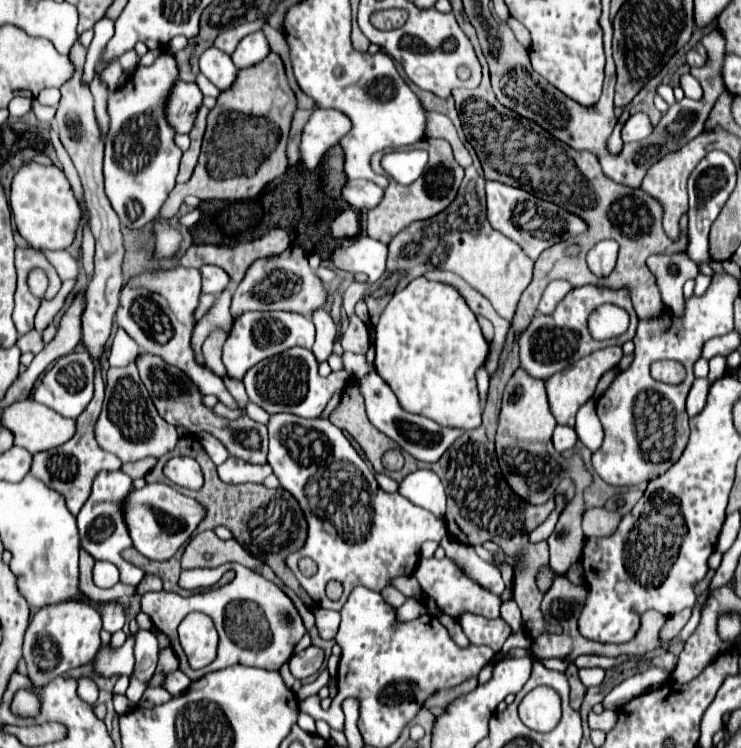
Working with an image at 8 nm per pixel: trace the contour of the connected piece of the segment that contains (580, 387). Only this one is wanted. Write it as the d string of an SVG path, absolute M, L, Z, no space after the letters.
M607 346L603 350L597 350L577 362L573 362L569 368L563 368L561 372L553 374L551 378L545 380L545 386L547 386L547 392L549 392L549 406L551 406L551 412L557 420L557 424L565 424L565 426L573 426L573 420L575 420L575 414L577 410L593 396L595 392L595 386L599 382L599 378L615 368L623 358L623 350L621 346Z

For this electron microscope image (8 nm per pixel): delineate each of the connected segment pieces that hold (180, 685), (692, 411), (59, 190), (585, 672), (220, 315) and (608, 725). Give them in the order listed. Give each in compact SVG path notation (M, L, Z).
M177 670L177 672L169 674L169 680L165 682L165 688L167 688L173 696L177 696L177 694L183 694L183 692L189 688L189 684L191 684L191 680L189 680L181 670Z
M697 378L689 390L687 396L687 414L693 418L701 412L701 408L707 404L707 394L709 394L711 382L707 378Z
M37 162L25 164L11 182L11 212L19 234L39 250L65 250L73 244L81 220L79 202L61 168Z
M581 668L579 678L581 678L581 682L603 682L605 670L601 670L601 668Z
M223 292L219 298L217 298L217 304L215 308L211 308L211 312L199 320L195 332L193 332L193 348L197 352L197 358L201 360L203 364L203 356L201 356L201 344L205 340L205 336L209 332L213 332L213 328L225 328L229 330L231 328L231 322L233 322L233 316L229 312L231 308L231 292Z
M603 710L603 714L596 714L591 711L588 715L588 725L589 728L599 728L599 730L605 730L605 732L609 732L613 726L615 726L615 722L617 722L617 712L613 712L613 710Z

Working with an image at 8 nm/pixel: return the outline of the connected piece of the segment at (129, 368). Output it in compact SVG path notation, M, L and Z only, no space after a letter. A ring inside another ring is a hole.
M127 364L123 368L107 370L107 386L105 386L105 402L103 412L95 426L97 442L103 450L119 456L121 462L135 462L145 456L161 458L163 454L173 452L177 444L177 430L169 422L165 422L157 408L151 402L147 388L143 386L137 366Z

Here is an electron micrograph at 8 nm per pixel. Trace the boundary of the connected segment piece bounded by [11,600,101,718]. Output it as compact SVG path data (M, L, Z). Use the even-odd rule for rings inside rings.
M71 600L61 602L59 606L45 606L41 608L29 622L23 642L23 660L27 664L27 676L31 680L31 688L23 688L15 694L11 702L11 712L21 718L33 718L41 712L41 698L37 690L47 686L57 676L65 674L71 668L87 664L95 658L97 650L101 648L101 614L89 606L87 602Z

